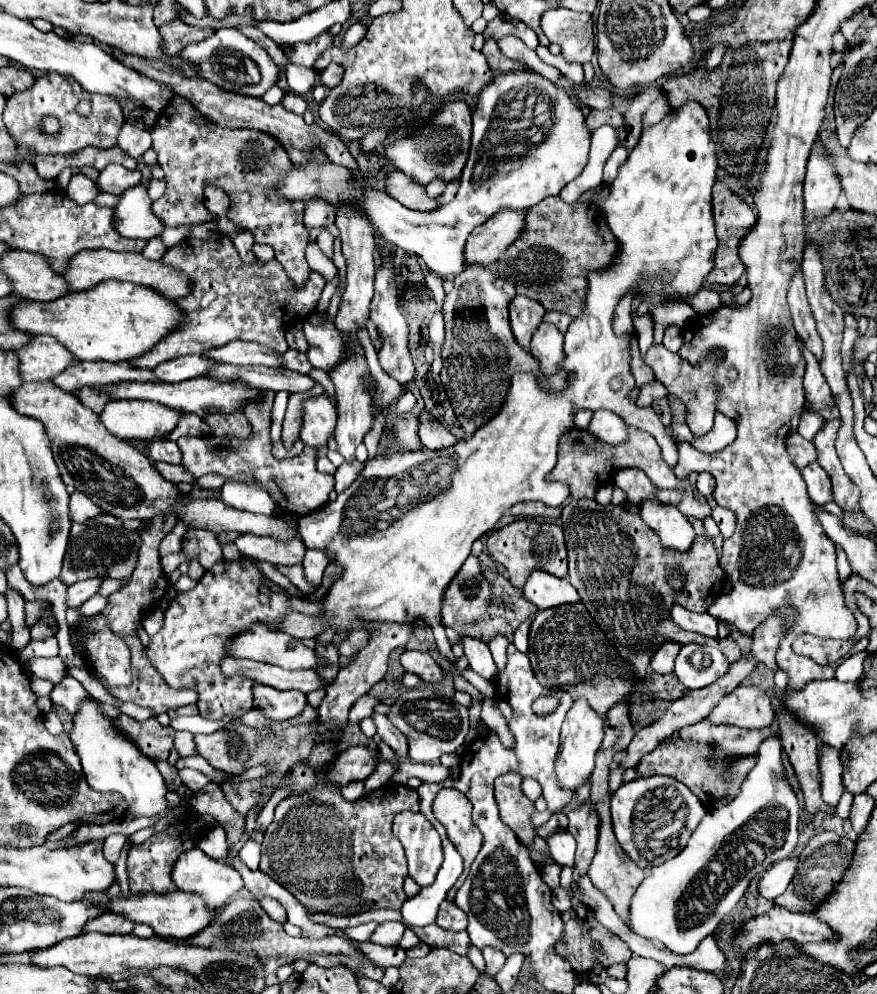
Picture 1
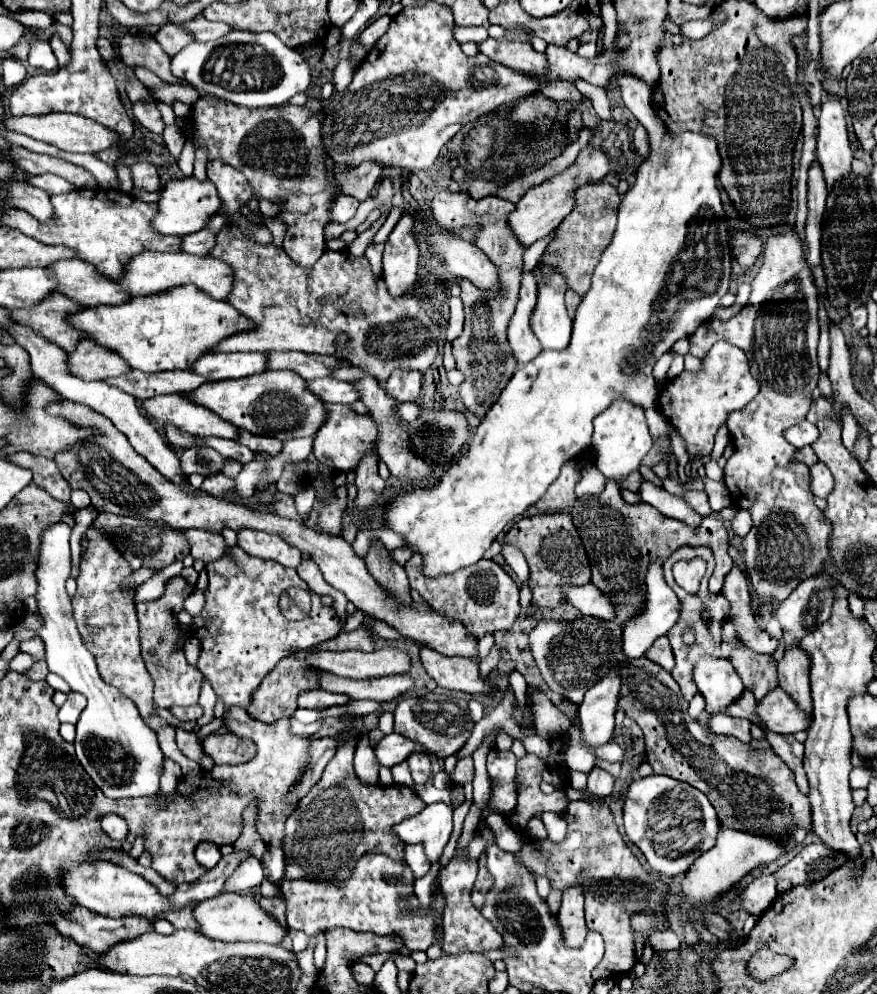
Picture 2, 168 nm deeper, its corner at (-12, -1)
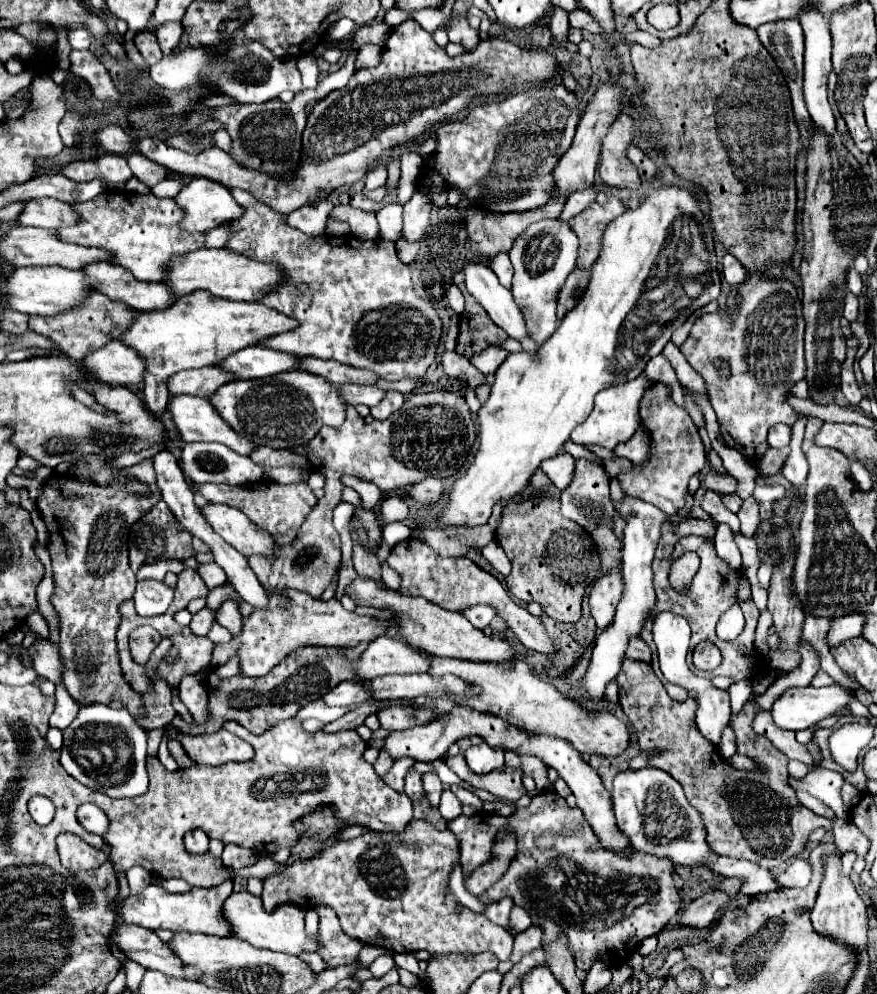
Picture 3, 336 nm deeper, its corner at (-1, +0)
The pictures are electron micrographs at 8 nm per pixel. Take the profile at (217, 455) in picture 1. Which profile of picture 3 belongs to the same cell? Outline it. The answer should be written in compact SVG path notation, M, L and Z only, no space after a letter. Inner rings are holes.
M189 292L179 296L175 304L157 312L139 312L133 318L133 324L121 332L121 344L129 344L129 348L137 348L141 356L145 356L145 364L149 364L149 372L145 372L143 380L143 400L147 410L161 422L161 416L167 408L167 390L165 380L181 370L203 368L217 364L231 352L237 352L245 346L257 344L261 338L287 332L295 328L297 322L289 320L285 314L279 314L273 308L267 308L257 302L229 302L209 292Z

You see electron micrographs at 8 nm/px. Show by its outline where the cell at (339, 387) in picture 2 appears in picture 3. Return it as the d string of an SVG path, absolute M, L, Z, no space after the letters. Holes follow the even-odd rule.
M343 384L339 386L341 392L341 400L345 400L347 404L365 404L365 406L375 406L381 402L381 398L385 396L385 390L379 390L377 386L359 386L359 384Z

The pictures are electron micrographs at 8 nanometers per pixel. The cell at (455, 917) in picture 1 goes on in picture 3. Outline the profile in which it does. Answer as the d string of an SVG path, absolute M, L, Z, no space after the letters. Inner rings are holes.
M413 820L407 830L399 836L399 834L383 834L383 832L369 832L369 834L363 834L355 840L347 840L347 842L339 842L331 848L327 848L323 854L315 856L313 860L299 860L291 866L285 866L283 870L271 874L269 878L265 878L263 882L263 904L265 904L265 910L267 912L275 912L277 906L281 904L295 904L299 908L317 908L317 904L329 904L329 908L333 908L337 912L337 918L343 926L343 932L363 944L371 944L371 946L381 946L381 948L387 948L391 952L417 952L417 950L427 950L431 956L435 954L479 954L479 952L487 952L491 950L499 960L507 960L509 954L511 954L511 948L513 948L513 936L509 936L509 932L497 924L491 924L483 914L477 914L469 908L463 906L463 910L459 908L459 902L453 898L451 890L449 890L449 876L455 868L455 862L459 862L459 844L457 844L457 838L453 836L451 830L445 830L445 832L437 832L427 820Z

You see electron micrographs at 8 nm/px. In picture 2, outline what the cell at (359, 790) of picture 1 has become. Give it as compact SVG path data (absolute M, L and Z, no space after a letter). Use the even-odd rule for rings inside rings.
M360 739L358 741L358 747L356 747L356 755L354 755L354 769L356 769L356 775L366 781L368 785L374 785L378 783L378 761L376 761L376 755L374 755L374 749L370 747L368 741Z

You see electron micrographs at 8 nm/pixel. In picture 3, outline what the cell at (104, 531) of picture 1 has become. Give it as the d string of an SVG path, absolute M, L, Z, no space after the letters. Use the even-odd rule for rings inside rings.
M159 500L145 516L141 516L141 520L137 520L137 524L133 524L129 532L129 566L133 572L137 572L139 566L147 562L185 560L189 556L193 556L191 534L177 522L177 518L163 500Z

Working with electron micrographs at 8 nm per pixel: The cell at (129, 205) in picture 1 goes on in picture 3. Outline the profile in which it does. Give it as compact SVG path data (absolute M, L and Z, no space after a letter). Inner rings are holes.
M193 178L173 200L185 210L181 228L187 232L207 232L243 214L241 206L231 198L231 192L207 178Z

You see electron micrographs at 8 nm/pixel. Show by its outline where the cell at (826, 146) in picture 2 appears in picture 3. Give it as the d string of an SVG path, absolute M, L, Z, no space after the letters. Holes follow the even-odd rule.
M805 12L799 16L799 22L805 32L805 102L813 124L825 132L835 134L835 116L831 112L831 104L827 100L827 76L831 72L831 32L829 22L821 12Z

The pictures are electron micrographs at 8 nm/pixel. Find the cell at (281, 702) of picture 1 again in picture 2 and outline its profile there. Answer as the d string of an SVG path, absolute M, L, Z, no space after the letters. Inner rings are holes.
M318 689L318 691L302 693L302 695L298 697L298 707L322 711L322 709L328 709L328 707L334 707L334 705L346 705L348 701L350 701L348 695L342 695L342 693L330 693L330 691Z

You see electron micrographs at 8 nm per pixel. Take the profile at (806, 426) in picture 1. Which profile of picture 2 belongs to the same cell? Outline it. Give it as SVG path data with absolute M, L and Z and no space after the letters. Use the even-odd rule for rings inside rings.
M802 421L800 425L794 425L794 427L788 427L784 431L784 437L790 445L794 445L796 449L802 449L806 445L812 445L818 437L816 433L816 427L810 423L810 421Z

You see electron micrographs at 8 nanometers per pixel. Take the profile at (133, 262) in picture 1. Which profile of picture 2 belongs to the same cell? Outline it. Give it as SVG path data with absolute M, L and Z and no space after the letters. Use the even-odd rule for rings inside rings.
M140 253L136 255L128 265L126 265L126 275L122 279L118 279L120 285L124 285L124 289L130 289L136 295L158 295L164 293L172 287L180 287L180 285L196 285L202 291L208 291L210 297L214 299L226 299L232 291L232 283L234 283L234 271L232 267L212 255L206 257L198 257L198 255L190 255L190 253Z

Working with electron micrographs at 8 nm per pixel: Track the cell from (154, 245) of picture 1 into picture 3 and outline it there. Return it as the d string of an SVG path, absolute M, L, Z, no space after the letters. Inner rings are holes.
M215 228L215 230L209 230L205 234L205 244L203 246L211 246L211 248L221 248L225 246L229 240L229 230L227 228Z

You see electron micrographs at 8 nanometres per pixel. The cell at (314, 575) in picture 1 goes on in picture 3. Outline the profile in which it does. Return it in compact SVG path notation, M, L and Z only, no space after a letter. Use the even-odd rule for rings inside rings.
M393 522L385 526L385 542L389 544L389 548L397 546L401 540L409 538L409 528L403 522Z

